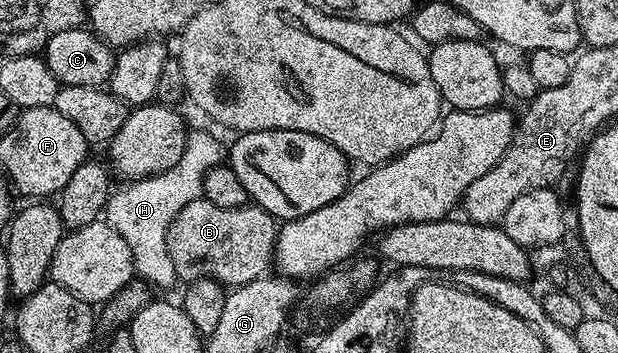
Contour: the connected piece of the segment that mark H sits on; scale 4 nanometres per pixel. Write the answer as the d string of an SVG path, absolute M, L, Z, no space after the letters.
M205 130L188 131L183 156L171 168L162 174L151 174L148 178L130 181L122 190L114 189L109 196L109 202L103 211L104 221L127 240L127 248L131 248L133 269L136 277L150 287L158 286L161 290L169 290L179 281L175 264L167 248L167 232L175 216L187 204L203 195L203 180L211 168L222 165L223 146L213 134Z

